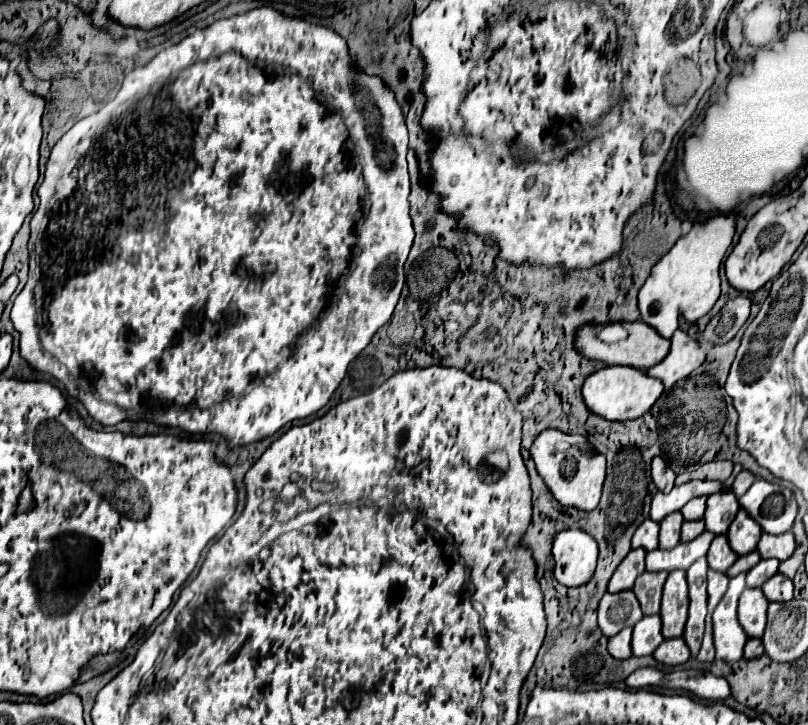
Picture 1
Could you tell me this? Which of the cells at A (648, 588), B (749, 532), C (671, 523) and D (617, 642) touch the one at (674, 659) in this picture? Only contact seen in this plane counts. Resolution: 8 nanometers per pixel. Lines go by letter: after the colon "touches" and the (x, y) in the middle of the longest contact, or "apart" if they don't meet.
A: apart
B: apart
C: apart
D: apart

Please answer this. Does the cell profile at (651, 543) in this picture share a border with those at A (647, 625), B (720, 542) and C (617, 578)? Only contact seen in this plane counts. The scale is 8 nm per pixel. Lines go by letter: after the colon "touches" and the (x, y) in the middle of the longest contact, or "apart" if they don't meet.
A: apart
B: apart
C: touches (639, 547)

